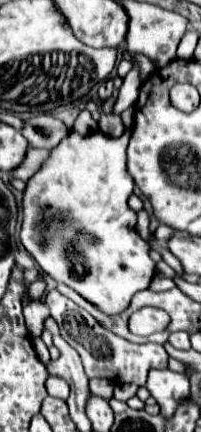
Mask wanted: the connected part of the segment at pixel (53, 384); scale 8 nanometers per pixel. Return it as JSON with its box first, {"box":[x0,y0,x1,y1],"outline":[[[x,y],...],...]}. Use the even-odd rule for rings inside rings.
{"box":[45,376,69,400],"outline":[[[51,376],[51,378],[47,380],[45,386],[47,386],[49,396],[55,396],[55,398],[61,398],[61,400],[67,400],[67,396],[69,396],[69,384],[67,384],[65,380]]]}

